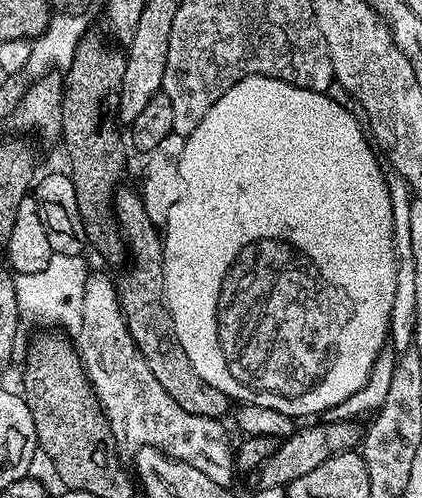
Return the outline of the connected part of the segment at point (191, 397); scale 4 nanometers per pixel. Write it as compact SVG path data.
M120 186L116 190L113 214L125 240L131 267L122 268L123 276L118 276L115 292L135 348L139 350L141 357L145 357L145 365L149 365L149 373L157 377L161 389L165 389L165 393L169 393L169 397L173 397L173 401L177 401L177 405L185 409L185 413L222 420L223 414L232 410L232 400L221 393L221 389L213 389L213 385L209 385L205 377L201 377L201 373L193 369L189 357L185 357L185 349L181 349L181 341L177 341L177 333L173 329L173 321L163 294L163 237L157 224L149 221L149 213L145 213L142 194L136 188L134 191L127 186Z

